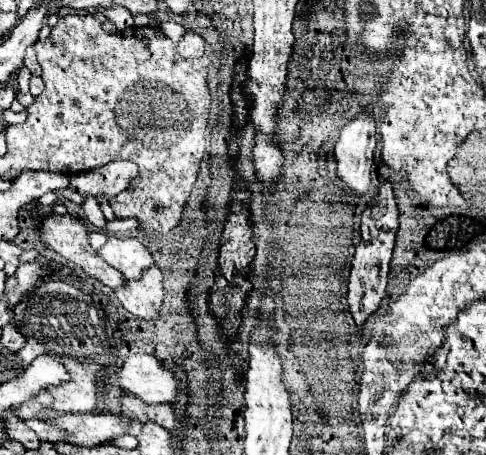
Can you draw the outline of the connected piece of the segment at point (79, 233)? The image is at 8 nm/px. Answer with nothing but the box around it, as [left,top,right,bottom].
[40,214,124,288]

